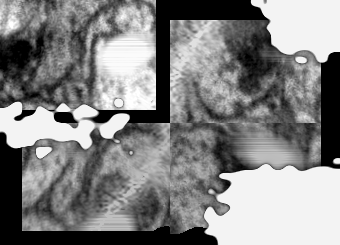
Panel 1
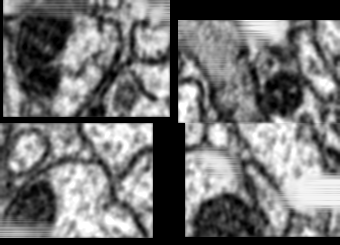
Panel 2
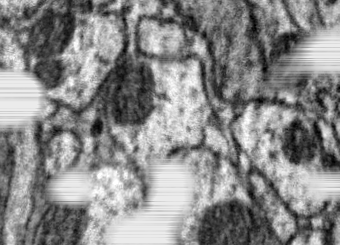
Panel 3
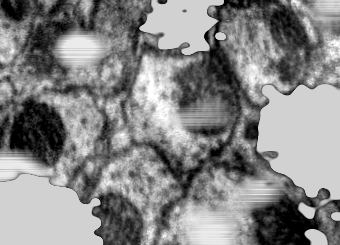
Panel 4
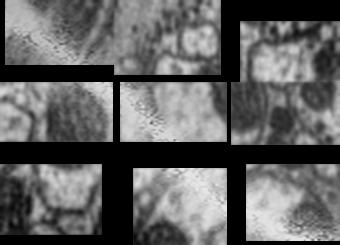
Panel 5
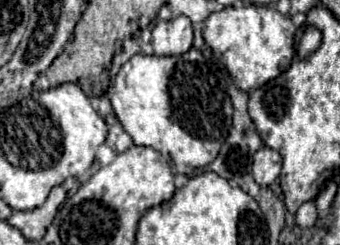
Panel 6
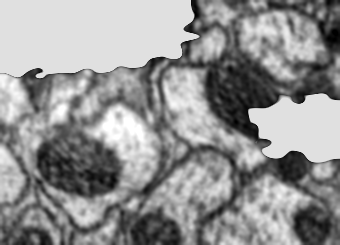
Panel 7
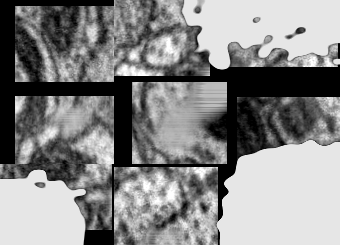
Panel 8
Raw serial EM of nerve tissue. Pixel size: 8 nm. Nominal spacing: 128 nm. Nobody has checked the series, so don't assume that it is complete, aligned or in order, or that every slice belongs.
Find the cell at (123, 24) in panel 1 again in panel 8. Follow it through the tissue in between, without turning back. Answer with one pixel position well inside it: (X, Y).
(165, 50)

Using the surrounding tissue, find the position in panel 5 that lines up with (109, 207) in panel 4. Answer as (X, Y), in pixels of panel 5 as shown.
(159, 231)

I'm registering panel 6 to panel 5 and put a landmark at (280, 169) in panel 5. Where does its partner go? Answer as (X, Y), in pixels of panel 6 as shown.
(224, 168)

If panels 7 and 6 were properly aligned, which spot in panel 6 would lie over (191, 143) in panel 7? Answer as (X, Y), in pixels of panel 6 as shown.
(136, 141)

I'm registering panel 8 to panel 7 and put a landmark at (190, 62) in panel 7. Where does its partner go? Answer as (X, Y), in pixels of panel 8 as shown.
(145, 60)

